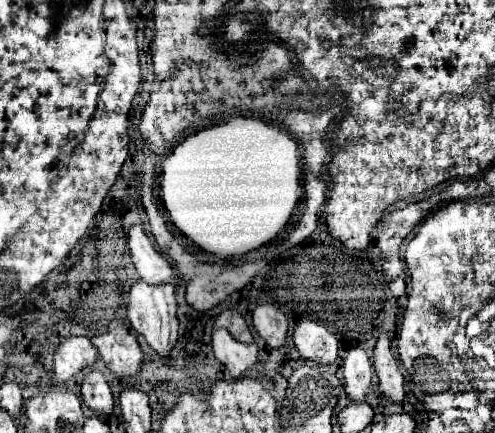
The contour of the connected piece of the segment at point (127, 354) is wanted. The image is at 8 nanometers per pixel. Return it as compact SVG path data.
M117 327L113 331L93 337L91 343L97 347L99 355L115 373L115 377L121 379L137 375L143 361L143 353L133 333L129 333L123 327Z

